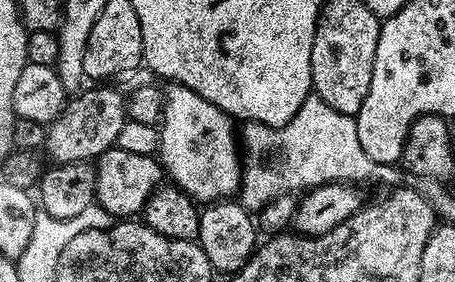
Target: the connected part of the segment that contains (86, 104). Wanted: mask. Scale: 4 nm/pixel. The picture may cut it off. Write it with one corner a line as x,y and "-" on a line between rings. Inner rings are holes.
94,84
91,90
83,89
67,101
55,122
46,126
45,153
50,153
49,161
85,162
97,160
101,154
115,149
120,136
120,128
128,121
126,100
123,91
113,90
110,84

